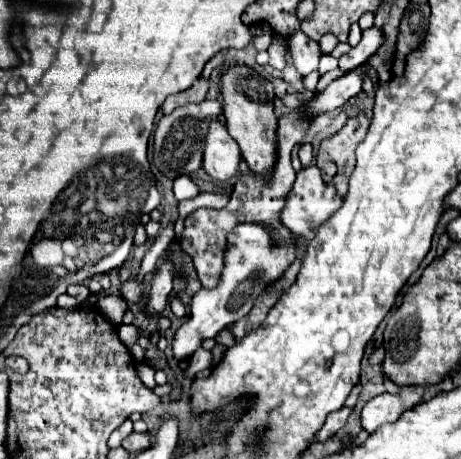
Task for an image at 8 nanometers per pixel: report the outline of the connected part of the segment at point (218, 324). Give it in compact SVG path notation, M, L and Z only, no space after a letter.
M239 224L235 232L227 236L227 244L229 246L225 254L225 268L221 274L221 284L217 284L217 288L213 290L201 288L193 296L189 320L181 324L179 330L175 332L171 348L177 360L187 360L197 348L201 348L203 340L215 338L225 326L247 316L257 296L271 282L283 276L283 272L289 268L289 264L295 260L295 254L297 254L295 240L289 246L273 246L269 234L261 226L255 226L255 224Z

